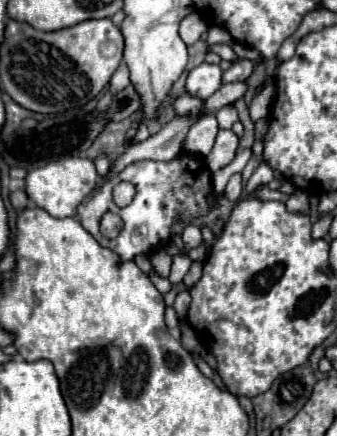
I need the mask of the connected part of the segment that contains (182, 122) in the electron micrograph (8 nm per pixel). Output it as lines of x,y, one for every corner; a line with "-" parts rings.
174,118
170,120
160,132
150,136
148,140
140,144
132,144
122,156
116,158
116,162
110,166
108,176
116,176
122,172
128,164
138,162
138,160
172,160
180,154
180,144
188,132
188,126
192,124
192,118

